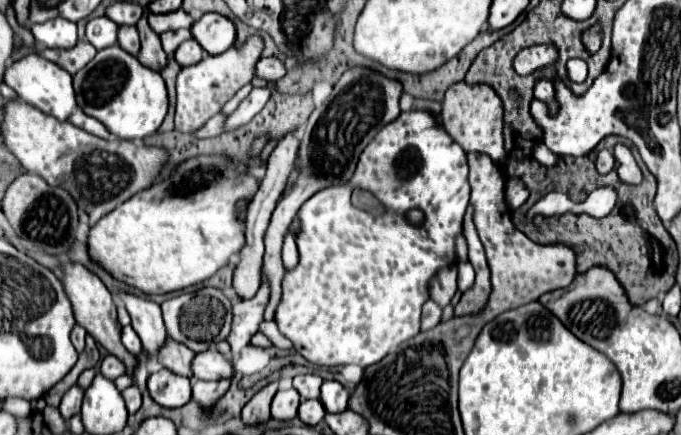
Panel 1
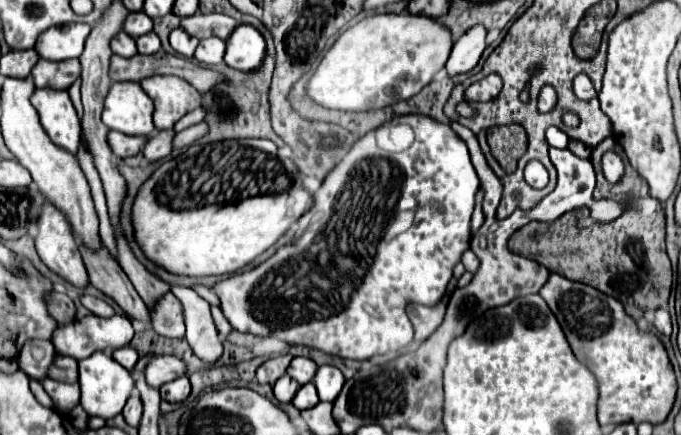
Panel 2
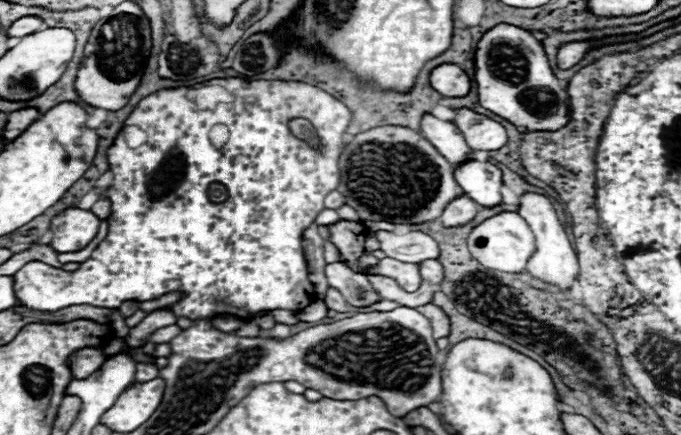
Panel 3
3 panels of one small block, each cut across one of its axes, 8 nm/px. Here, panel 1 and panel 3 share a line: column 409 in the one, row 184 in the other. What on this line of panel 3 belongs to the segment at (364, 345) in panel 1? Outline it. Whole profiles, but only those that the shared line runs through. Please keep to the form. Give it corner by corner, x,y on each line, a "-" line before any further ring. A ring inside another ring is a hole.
222,78
216,80
216,84
224,86
232,96
234,102
228,104
220,104
214,112
210,110
200,110
196,108
196,104
192,104
192,100
188,100
184,96
184,88
170,88
170,90
158,90
150,96
146,96
144,100
140,100
140,104
134,108
134,112
128,116
126,126
142,126
148,134
148,144
132,150
128,148
124,136
116,136
116,144
112,144
112,148
108,150
108,164
110,170
114,174
114,182
112,186
106,190
106,196
112,202
112,214
108,218
108,236
106,240
96,248
96,252
92,252
90,260
82,262
78,270
74,272
64,272
60,268
52,268
44,262
32,262
26,264
24,268
20,268
20,272
14,274
16,278
16,296
24,302
26,308
32,310
42,310
42,312
56,312
60,308
66,306
74,306
74,304
90,304
90,306
100,306
100,308
110,308
116,310
120,308
120,304
124,300
138,300
138,302
146,302
146,300
156,300
164,294
170,292
182,292
184,298
176,304
170,304
170,310
176,318
190,318
190,320
208,320
214,314
216,316
238,316
238,318
248,318
254,316
258,312
268,312
268,310
304,310
306,306
310,306
312,302
316,302
316,292
314,292
314,284
308,280
308,266
306,266
306,258
302,252
302,234
304,230
316,220
316,216
324,210
324,198
326,194
330,194
332,190
336,190
340,186
340,168
338,168
338,160
340,154
346,146
346,142
342,140
348,124
350,124
350,110
346,108
344,102
336,100
334,96
330,96
328,92
306,84
306,82
284,82
284,80
242,80
242,78
-
290,118
306,118
314,128
318,138
322,140
322,148
312,148
308,142
296,138
290,130
288,130
288,120
-
214,124
226,124
230,130
230,140
222,150
216,150
208,140
208,132
212,130
-
210,184
216,184
216,204
210,202
208,198
208,188

